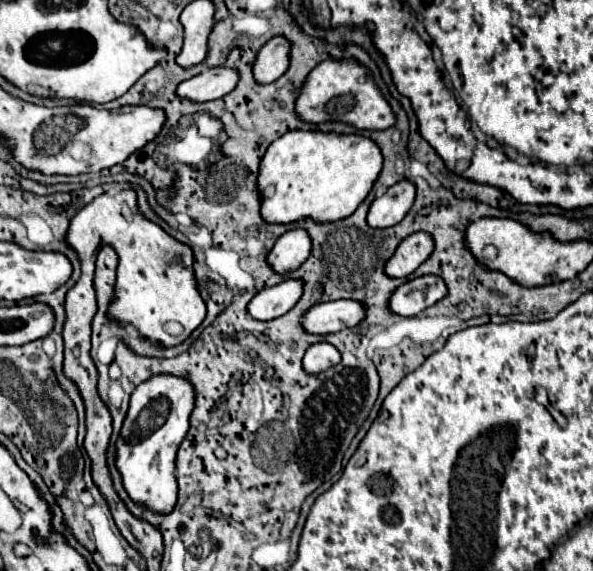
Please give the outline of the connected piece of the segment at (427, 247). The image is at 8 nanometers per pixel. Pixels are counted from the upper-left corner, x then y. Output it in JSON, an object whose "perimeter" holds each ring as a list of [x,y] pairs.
{"perimeter":[[[413,233],[401,241],[395,255],[387,261],[385,273],[389,277],[407,277],[411,275],[427,257],[431,257],[435,249],[435,241],[431,241],[429,233]]]}

